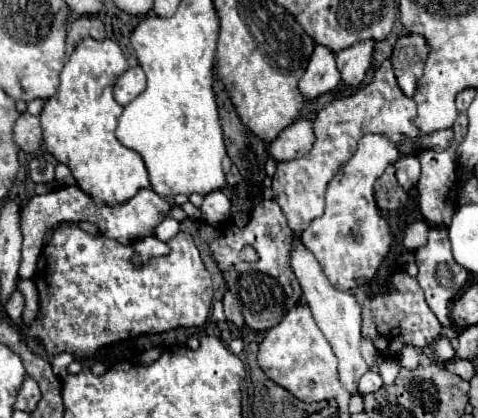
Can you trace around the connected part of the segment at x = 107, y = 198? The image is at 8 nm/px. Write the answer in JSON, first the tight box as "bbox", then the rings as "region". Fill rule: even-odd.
{"bbox":[41,39,149,205],"region":[[[83,39],[61,71],[59,93],[47,99],[41,111],[43,141],[47,151],[71,169],[77,185],[87,195],[105,205],[123,203],[137,195],[139,189],[149,187],[141,155],[121,145],[115,137],[117,119],[123,107],[113,99],[113,85],[127,67],[127,59],[115,41]]]}

